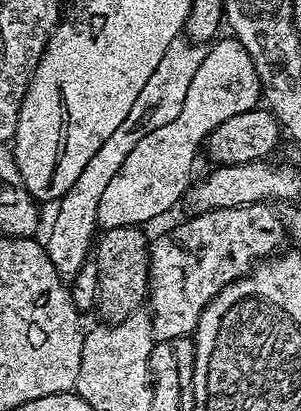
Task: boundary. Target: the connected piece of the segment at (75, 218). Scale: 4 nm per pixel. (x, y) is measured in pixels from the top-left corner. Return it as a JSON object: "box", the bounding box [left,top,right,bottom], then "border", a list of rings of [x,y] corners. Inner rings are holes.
{"box":[42,38,204,276],"border":[[[180,38],[169,46],[166,54],[162,54],[162,62],[158,62],[154,74],[150,74],[146,86],[142,86],[142,94],[138,94],[130,114],[126,114],[122,121],[122,126],[118,126],[118,130],[114,130],[114,134],[110,134],[110,138],[102,142],[98,154],[94,154],[94,158],[86,162],[86,167],[82,169],[82,174],[78,174],[74,186],[70,186],[70,190],[66,190],[66,194],[58,201],[57,208],[60,209],[52,220],[48,237],[43,237],[42,243],[51,253],[60,276],[77,276],[89,263],[89,253],[93,251],[94,237],[98,232],[98,202],[102,199],[110,178],[118,174],[122,162],[126,162],[126,154],[130,154],[130,150],[134,150],[134,146],[142,142],[142,138],[146,138],[150,130],[162,130],[166,122],[174,122],[174,118],[178,118],[182,102],[186,98],[186,90],[190,90],[190,78],[194,78],[194,70],[198,70],[204,53],[203,47],[193,46]]]}

